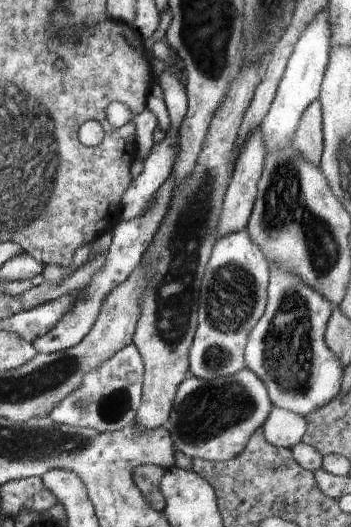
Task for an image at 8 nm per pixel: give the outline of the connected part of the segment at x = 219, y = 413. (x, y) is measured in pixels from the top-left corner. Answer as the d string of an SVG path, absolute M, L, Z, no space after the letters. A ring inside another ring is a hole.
M246 366L230 377L210 381L188 376L178 386L166 426L174 449L182 455L209 462L226 461L242 453L248 440L266 423L272 407L264 383Z

